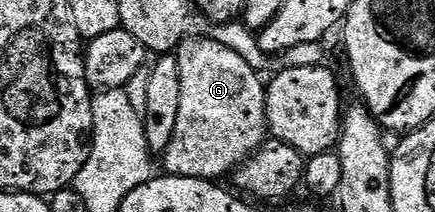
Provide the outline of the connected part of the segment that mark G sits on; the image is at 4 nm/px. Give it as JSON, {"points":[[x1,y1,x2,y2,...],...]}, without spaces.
{"points":[[187,36,176,50,180,71,180,109,176,111,176,131,172,143,160,161,166,164,165,172,172,177,191,177,201,181,217,182,218,177,233,174,268,139,266,123,266,85,258,73,222,41,210,37]]}

